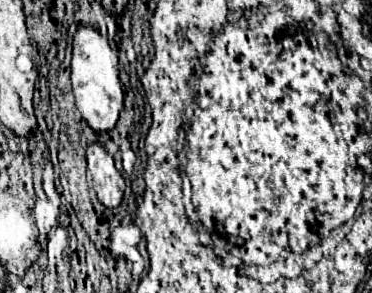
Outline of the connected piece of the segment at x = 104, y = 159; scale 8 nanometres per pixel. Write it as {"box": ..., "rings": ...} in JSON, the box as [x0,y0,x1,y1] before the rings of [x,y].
{"box":[85,141,125,209],"rings":[[[99,141],[89,143],[85,151],[87,151],[87,167],[91,171],[93,187],[99,201],[109,209],[117,207],[123,199],[125,181],[123,181],[123,175],[115,169],[113,157]]]}

